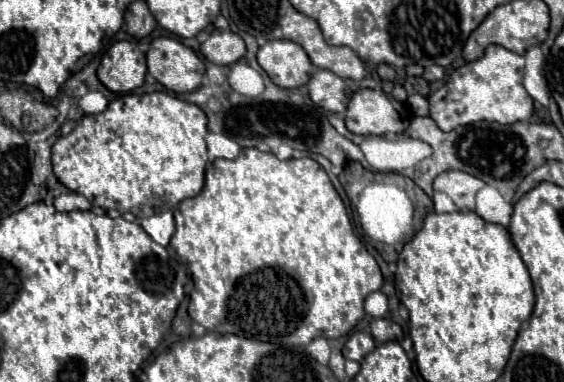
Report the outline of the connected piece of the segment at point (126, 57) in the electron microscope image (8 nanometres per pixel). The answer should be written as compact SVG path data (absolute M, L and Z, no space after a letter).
M130 41L114 43L102 57L98 79L112 93L130 93L144 83L146 57Z

